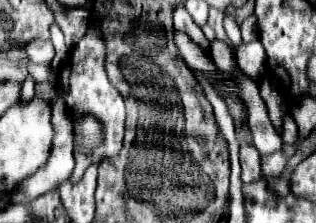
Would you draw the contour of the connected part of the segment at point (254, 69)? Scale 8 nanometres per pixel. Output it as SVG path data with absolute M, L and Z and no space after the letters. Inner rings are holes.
M258 40L236 48L236 62L238 68L252 80L260 80L266 74L266 50Z

